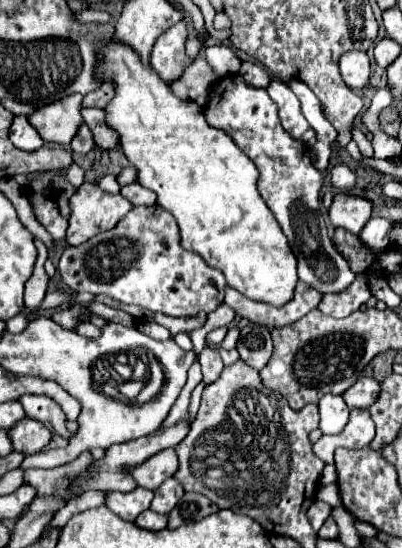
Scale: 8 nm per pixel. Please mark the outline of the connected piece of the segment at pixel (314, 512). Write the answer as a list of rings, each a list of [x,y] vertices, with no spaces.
[[[314,501],[310,505],[310,509],[308,509],[308,521],[310,521],[310,525],[312,525],[314,531],[318,531],[322,527],[322,523],[330,515],[330,511],[332,511],[332,507],[328,503],[324,503],[324,501]]]

